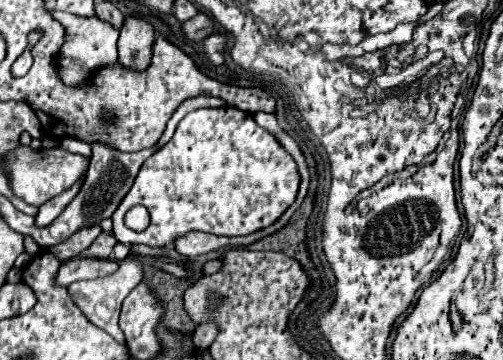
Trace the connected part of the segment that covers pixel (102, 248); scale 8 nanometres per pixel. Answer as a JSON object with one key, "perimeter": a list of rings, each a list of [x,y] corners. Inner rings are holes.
{"perimeter":[[[103,232],[87,250],[83,250],[79,254],[79,258],[99,258],[99,260],[107,260],[113,252],[113,246],[115,246],[115,238],[107,232]]]}

